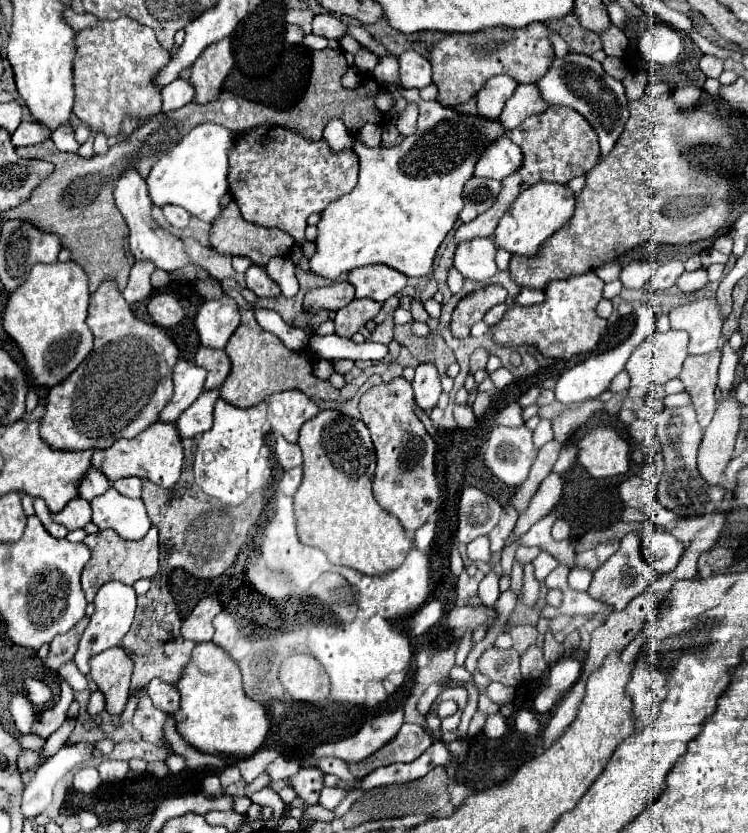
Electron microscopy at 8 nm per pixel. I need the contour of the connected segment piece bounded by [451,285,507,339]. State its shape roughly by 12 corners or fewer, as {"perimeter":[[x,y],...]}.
{"perimeter":[[485,285],[459,299],[451,333],[469,337],[473,323],[507,299],[503,285]]}

